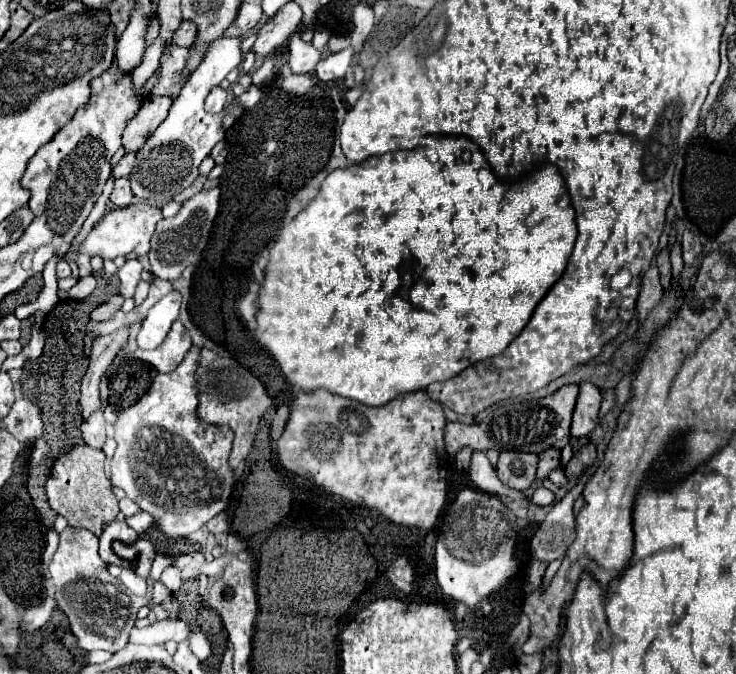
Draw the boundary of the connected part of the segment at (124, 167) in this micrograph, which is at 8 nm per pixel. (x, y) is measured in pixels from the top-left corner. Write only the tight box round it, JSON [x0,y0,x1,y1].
[113,153,135,177]

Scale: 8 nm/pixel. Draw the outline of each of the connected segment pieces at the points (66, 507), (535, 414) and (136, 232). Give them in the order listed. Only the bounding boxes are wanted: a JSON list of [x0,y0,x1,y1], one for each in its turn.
[[45,443,119,535],[445,385,577,455],[75,203,161,277]]

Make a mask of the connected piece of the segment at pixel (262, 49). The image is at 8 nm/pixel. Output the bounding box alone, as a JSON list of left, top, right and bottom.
[255,1,301,55]

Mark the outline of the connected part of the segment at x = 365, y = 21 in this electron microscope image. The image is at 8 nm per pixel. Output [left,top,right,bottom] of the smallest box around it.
[351,3,373,53]

